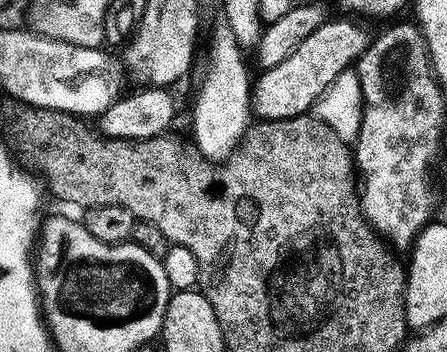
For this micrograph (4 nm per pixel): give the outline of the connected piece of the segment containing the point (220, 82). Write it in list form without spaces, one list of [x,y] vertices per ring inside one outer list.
[[[222,26],[212,40],[212,53],[208,56],[208,77],[200,88],[200,98],[196,102],[196,117],[192,122],[196,126],[197,141],[205,140],[210,147],[221,144],[225,153],[236,151],[249,128],[254,124],[252,110],[253,77],[248,77],[248,64],[244,61],[245,53],[236,41],[228,26]]]

